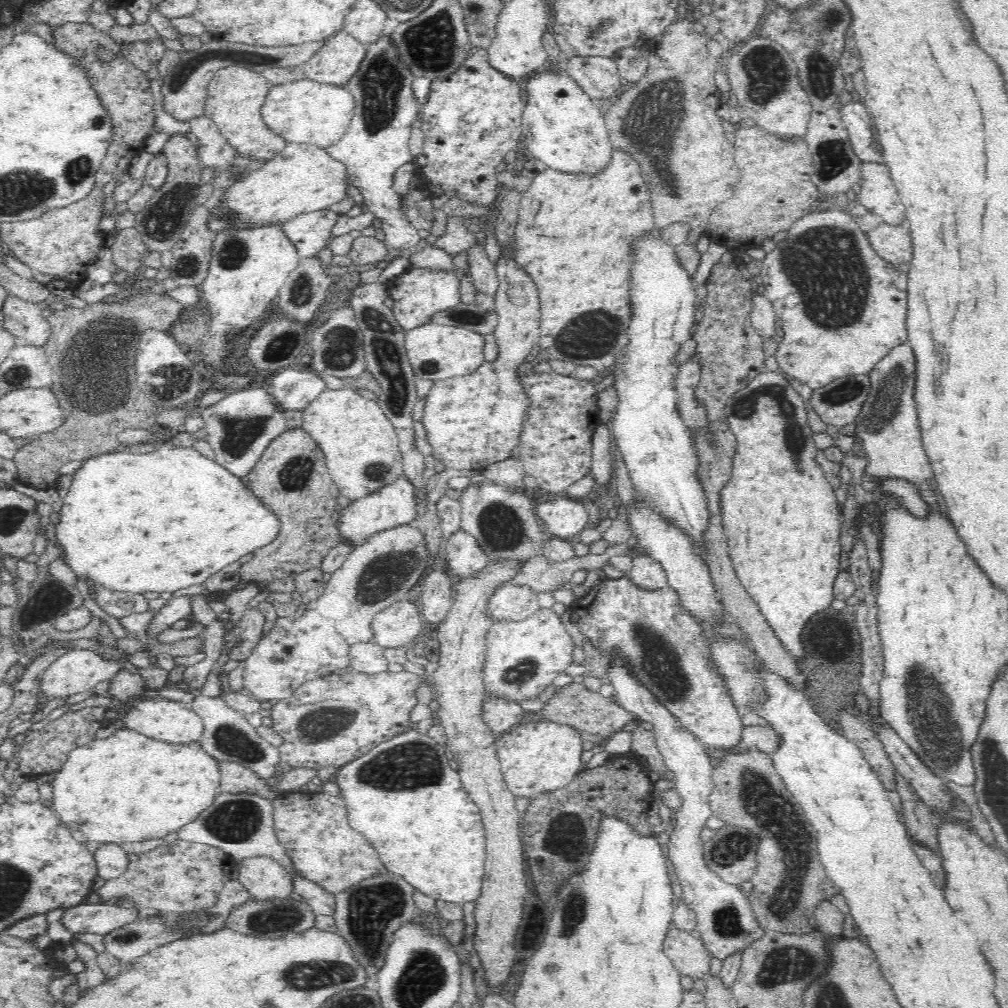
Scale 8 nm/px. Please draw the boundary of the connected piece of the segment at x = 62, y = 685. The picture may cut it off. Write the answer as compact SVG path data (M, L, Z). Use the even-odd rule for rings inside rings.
M84 649L65 652L42 672L39 686L40 696L44 696L44 700L56 700L56 698L65 698L71 695L76 698L86 696L99 682L109 680L120 667L126 667L134 673L140 673L146 680L150 678L150 670L138 669L130 661L117 662L114 657L104 658L104 655Z

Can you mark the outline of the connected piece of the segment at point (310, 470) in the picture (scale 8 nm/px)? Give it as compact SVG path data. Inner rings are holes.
M288 428L281 436L274 438L270 445L264 450L264 453L256 461L254 468L246 476L246 482L256 496L256 500L276 516L280 522L278 534L270 544L264 544L260 548L252 551L250 560L240 564L240 580L230 592L216 592L210 594L208 600L212 602L222 602L224 596L246 588L247 584L258 584L260 591L264 589L264 582L270 582L270 565L274 568L282 568L282 572L288 570L288 566L302 564L302 568L296 568L292 576L288 576L288 584L272 586L272 590L266 592L294 593L294 576L311 568L320 566L320 556L336 546L336 543L316 542L316 544L306 544L310 540L332 540L330 526L335 526L338 516L336 502L330 495L337 493L337 490L328 476L327 467L324 462L324 455L320 449L314 445L314 441L305 434L301 428ZM312 494L312 496L308 496ZM272 562L272 564L270 564Z

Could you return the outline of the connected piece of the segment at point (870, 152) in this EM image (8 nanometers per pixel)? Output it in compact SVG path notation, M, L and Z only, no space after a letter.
M856 96L855 101L840 106L840 116L857 157L861 161L883 162L879 147L874 146L876 134L872 132L872 120L866 110L862 100Z

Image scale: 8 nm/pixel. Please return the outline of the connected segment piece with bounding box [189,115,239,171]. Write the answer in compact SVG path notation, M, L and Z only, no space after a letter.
M203 115L190 120L189 124L190 134L196 138L196 154L203 168L216 171L233 166L233 160L239 154L238 149L226 140L216 123Z

